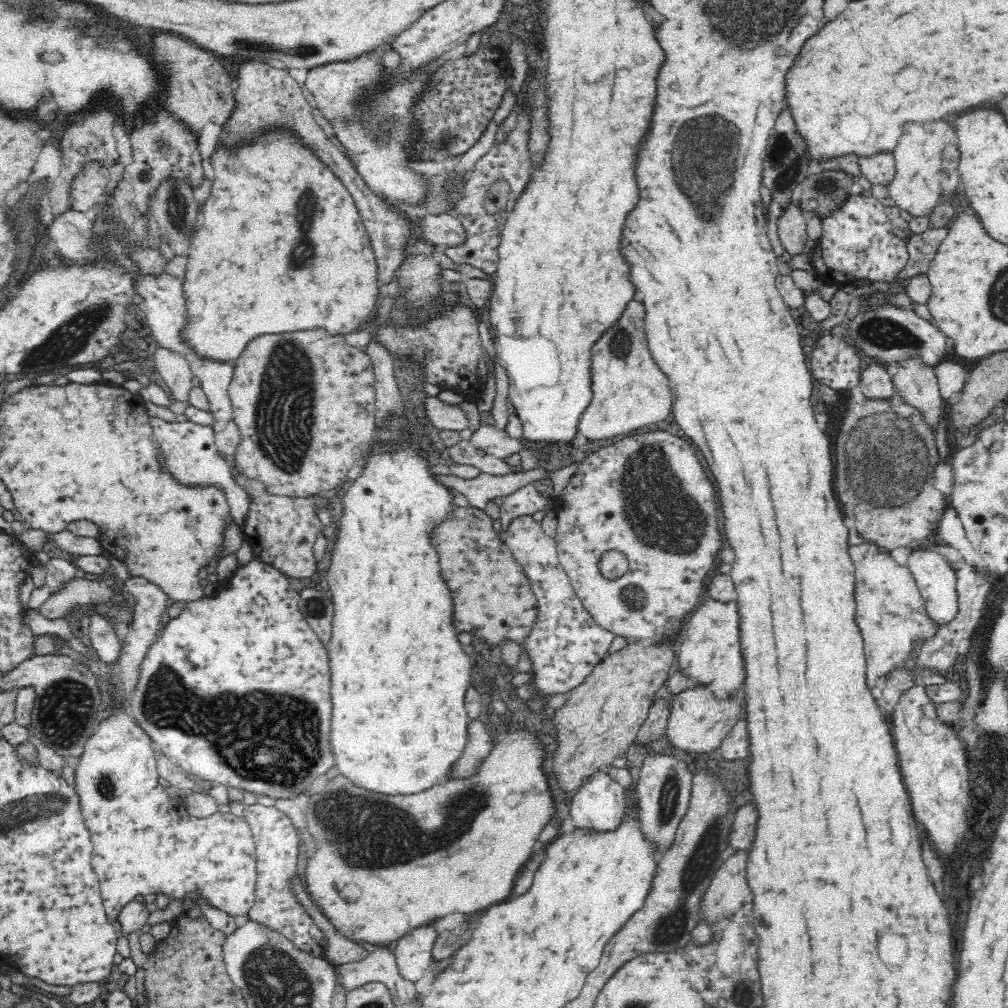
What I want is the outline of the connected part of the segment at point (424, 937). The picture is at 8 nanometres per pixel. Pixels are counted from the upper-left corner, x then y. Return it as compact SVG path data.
M431 920L411 928L393 943L399 973L406 980L414 983L430 970L434 962L434 944L441 936L436 922Z

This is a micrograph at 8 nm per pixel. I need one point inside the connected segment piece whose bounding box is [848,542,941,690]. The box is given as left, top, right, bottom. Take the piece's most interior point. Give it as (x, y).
(890, 614)

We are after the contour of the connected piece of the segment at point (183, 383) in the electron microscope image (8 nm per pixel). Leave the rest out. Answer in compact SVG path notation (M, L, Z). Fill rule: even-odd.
M158 348L154 350L152 366L160 378L166 382L173 396L178 401L186 401L188 391L193 387L190 366L186 360L176 352Z

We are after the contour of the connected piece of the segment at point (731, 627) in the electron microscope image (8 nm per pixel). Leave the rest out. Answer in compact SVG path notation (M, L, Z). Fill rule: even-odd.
M707 598L705 603L687 619L681 629L682 644L678 662L684 673L696 679L696 684L714 684L722 696L737 693L746 680L747 664L740 629L740 607L737 601Z

